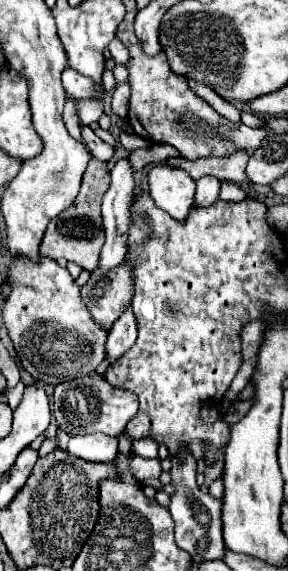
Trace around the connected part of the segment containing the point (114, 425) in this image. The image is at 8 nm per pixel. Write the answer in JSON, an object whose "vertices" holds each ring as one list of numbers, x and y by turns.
{"vertices":[[91,373,81,379,65,381,55,387,53,393,53,411,55,419,59,423,59,429,67,431,69,435,81,435,81,433,105,433,109,437,119,437,125,429,125,425,135,417,137,413,137,397,131,391,113,387,105,381,105,377]]}

